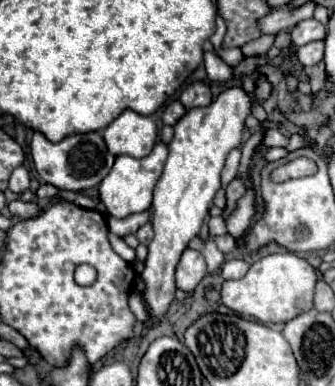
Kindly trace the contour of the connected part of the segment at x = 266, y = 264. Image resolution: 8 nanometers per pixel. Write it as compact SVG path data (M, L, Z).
M275 253L255 261L245 277L237 281L225 281L221 289L221 301L237 315L261 323L285 323L313 307L315 283L317 271L311 263L295 253Z

